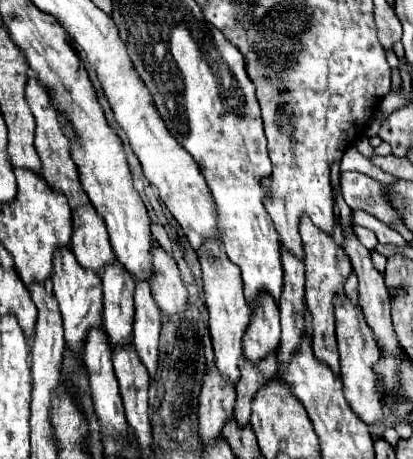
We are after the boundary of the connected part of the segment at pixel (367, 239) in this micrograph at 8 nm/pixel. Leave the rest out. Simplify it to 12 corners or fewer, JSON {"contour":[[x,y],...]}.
{"contour":[[355,226],[355,236],[365,248],[377,244],[377,236],[363,226]]}

